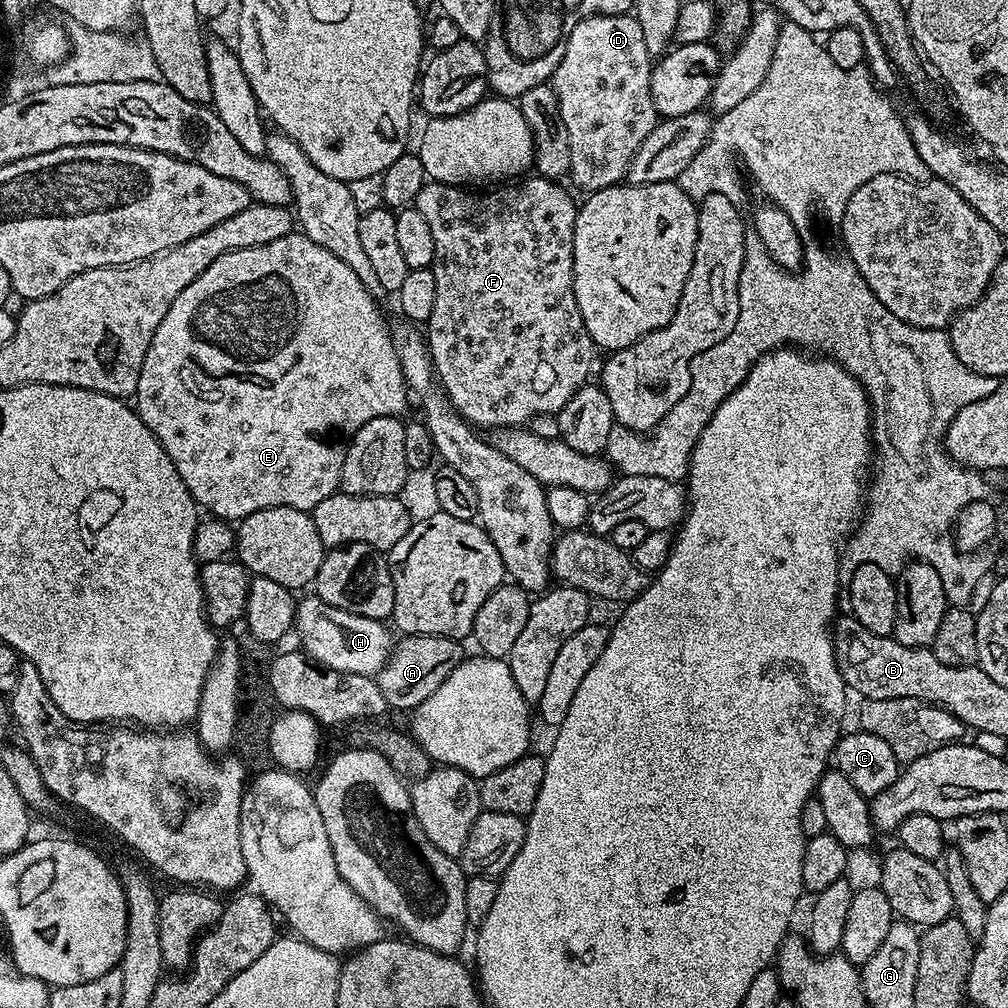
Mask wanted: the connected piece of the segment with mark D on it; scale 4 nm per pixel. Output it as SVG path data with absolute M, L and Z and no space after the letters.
M635 15L586 16L574 26L566 42L566 54L562 54L562 62L558 62L550 83L558 98L566 138L570 138L570 180L584 194L621 183L628 175L634 154L646 142L646 134L656 128L658 113L650 94L653 63L654 57L646 50L646 38L642 38L642 26L638 26Z

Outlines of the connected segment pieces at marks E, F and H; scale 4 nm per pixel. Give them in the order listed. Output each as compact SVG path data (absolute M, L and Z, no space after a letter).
M293 230L286 238L278 238L278 242L266 242L266 246L250 246L250 250L234 250L230 254L222 254L222 258L210 262L210 266L206 266L206 270L202 270L202 274L198 274L198 278L194 278L194 282L190 282L190 286L186 286L186 290L182 290L182 294L178 294L178 298L174 298L170 310L166 310L166 318L162 318L162 322L158 322L158 330L154 330L154 338L150 338L150 350L146 350L146 358L142 362L142 370L138 374L134 407L144 425L154 434L154 438L158 438L162 450L166 450L170 462L174 462L182 482L186 482L197 505L203 511L204 508L208 511L205 513L229 522L239 522L258 510L270 510L274 506L290 506L294 510L311 513L312 509L318 506L318 502L322 502L322 498L330 498L339 489L342 478L342 462L346 462L346 450L352 440L352 435L362 426L366 426L366 422L370 422L370 418L403 417L405 415L404 411L410 408L408 385L404 382L402 366L396 353L396 343L392 341L392 329L389 321L384 321L384 316L380 313L380 308L376 303L378 303L377 297L368 293L368 287L364 285L362 278L358 278L358 274L354 274L354 270L350 270L350 266L346 266L346 262L342 262L342 258L334 258L334 254L330 254L330 250L322 250L322 246L318 246L318 242L314 242L310 237L296 230Z
M539 174L529 175L527 178L521 179L519 182L508 182L503 186L493 187L491 190L469 190L464 186L454 184L438 184L435 182L426 182L418 191L414 201L414 207L418 210L418 214L426 217L427 224L430 225L430 231L434 233L434 262L431 269L434 274L434 290L437 296L434 298L434 311L430 313L430 318L426 322L426 339L428 342L428 352L432 355L432 366L436 370L436 379L440 381L440 386L444 393L448 395L448 401L453 408L462 416L469 424L477 429L492 428L491 430L499 430L502 428L518 428L527 425L538 415L553 415L562 410L562 406L566 406L566 402L570 402L570 398L583 384L589 383L592 372L592 352L594 353L594 345L590 334L586 330L586 322L582 322L582 314L578 310L578 302L574 294L574 222L576 221L577 201L572 201L572 196L563 188L563 183L549 180L548 177Z
M315 594L301 599L296 605L295 631L300 631L303 651L307 652L317 664L350 674L362 674L375 677L382 670L394 647L394 636L389 625L383 620L362 618L350 614L346 610L338 610L338 606L330 606Z

